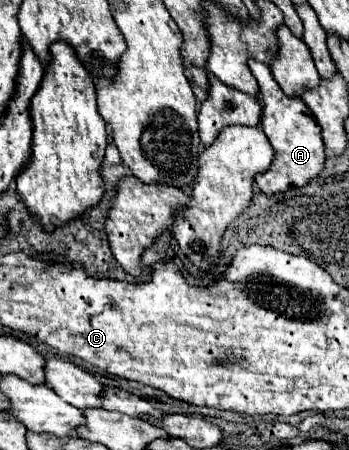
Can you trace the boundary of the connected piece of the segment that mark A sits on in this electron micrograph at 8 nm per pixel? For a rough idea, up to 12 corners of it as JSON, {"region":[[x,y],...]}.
{"region":[[250,60],[274,148],[256,184],[268,196],[306,186],[326,160],[318,122],[266,64]]}

